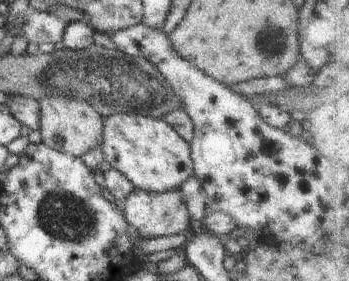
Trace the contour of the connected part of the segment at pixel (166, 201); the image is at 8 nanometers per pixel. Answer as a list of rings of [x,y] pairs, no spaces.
[[[136,189],[122,202],[123,209],[121,212],[123,212],[127,224],[142,239],[155,239],[162,236],[183,234],[182,232],[192,227],[192,223],[189,220],[189,212],[187,212],[187,208],[183,204],[183,196],[181,196],[180,190],[151,194],[151,192],[143,192],[143,190]]]

